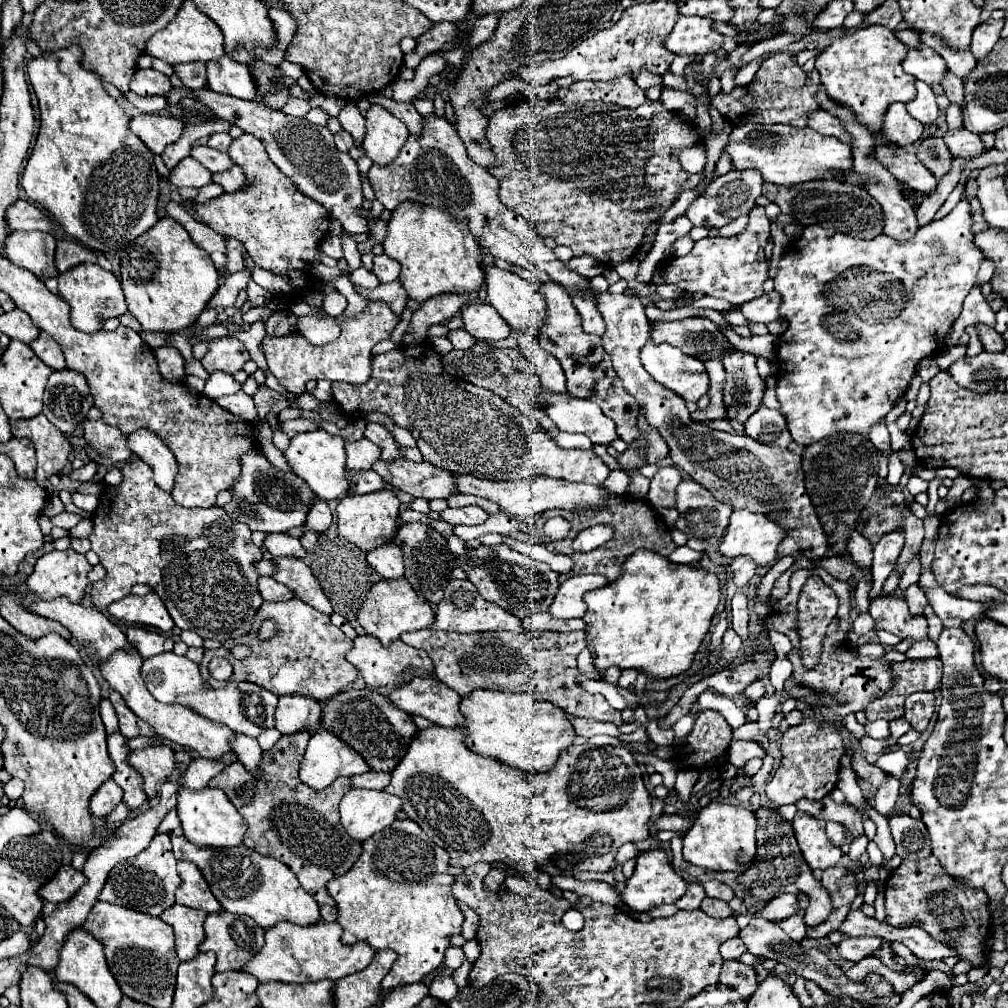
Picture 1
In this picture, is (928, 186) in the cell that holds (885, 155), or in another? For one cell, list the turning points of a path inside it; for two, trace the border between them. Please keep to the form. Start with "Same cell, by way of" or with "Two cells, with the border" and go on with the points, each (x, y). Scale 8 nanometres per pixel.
Same cell, by way of (907, 165)

